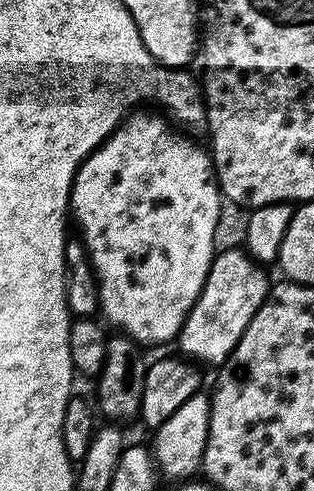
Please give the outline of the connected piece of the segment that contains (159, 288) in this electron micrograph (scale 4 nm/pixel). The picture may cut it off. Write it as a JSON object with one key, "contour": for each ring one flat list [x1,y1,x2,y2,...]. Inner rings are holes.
{"contour":[[139,109,127,116,120,123,118,129,111,134,101,146,92,153,87,160,77,169,75,180,71,186,71,205,73,223,79,226,78,238,87,248,87,255,91,261,91,267,95,272,98,283,99,311,122,334,134,339,140,345,147,343,167,343,178,340,179,331,187,314,193,309,201,289,205,285,205,277,209,273,212,261,217,254,215,247,215,234,219,231,219,214,225,208,225,200,220,192,219,183,215,180,215,165,206,146,198,147,191,139,182,135,182,130,176,129,162,114,150,115,150,110]]}

